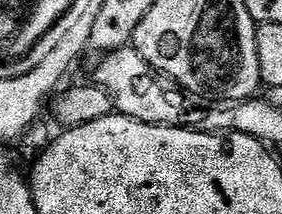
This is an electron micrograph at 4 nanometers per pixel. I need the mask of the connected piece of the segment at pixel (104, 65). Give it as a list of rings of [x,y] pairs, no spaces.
[[[130,45],[102,55],[98,60],[99,67],[95,70],[93,82],[111,98],[114,113],[154,126],[183,126],[186,123],[187,91],[179,87],[175,78],[153,68],[153,64],[144,60]]]

